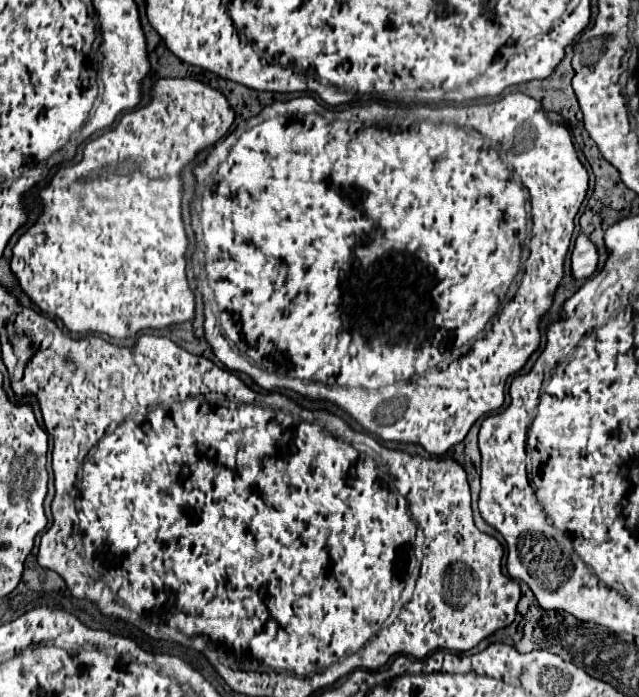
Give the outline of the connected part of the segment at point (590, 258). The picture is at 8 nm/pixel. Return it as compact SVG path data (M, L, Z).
M580 233L572 253L572 273L576 279L590 277L598 267L598 247L590 241L588 235Z

